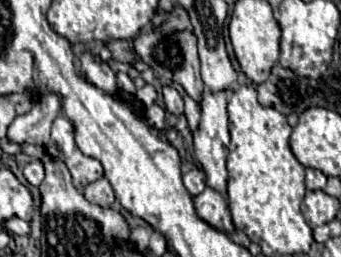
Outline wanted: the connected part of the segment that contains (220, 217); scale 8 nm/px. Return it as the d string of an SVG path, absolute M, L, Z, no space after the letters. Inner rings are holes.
M207 187L193 201L195 201L197 215L203 221L207 221L211 227L215 227L217 231L223 231L227 235L231 235L235 231L233 221L231 221L231 213L229 213L229 207L227 207L227 201L217 191Z

